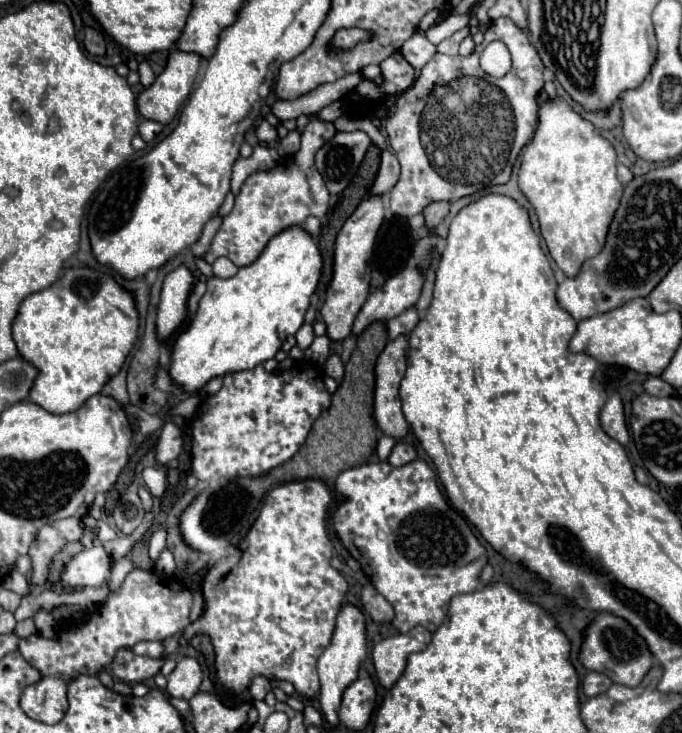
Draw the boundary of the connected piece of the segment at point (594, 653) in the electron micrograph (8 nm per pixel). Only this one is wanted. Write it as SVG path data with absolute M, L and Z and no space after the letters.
M602 612L586 630L586 640L580 650L580 662L594 672L604 672L612 682L624 686L638 686L654 664L654 654L648 650L646 640L620 616Z

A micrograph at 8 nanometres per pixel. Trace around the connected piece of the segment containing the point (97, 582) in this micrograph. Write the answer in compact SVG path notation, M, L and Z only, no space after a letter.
M94 546L80 552L66 564L62 572L62 584L74 588L84 588L84 586L100 588L108 582L110 568L112 568L112 560L106 554L106 550L102 546Z

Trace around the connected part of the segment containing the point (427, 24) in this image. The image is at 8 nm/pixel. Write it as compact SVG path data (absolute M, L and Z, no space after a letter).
M432 10L432 12L428 12L428 14L420 20L420 24L418 24L418 30L416 30L416 32L424 34L426 30L430 30L430 28L438 22L438 18L440 18L440 10Z

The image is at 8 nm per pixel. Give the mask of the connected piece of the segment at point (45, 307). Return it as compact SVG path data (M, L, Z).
M74 266L68 268L56 284L22 300L12 322L12 336L18 346L20 358L30 362L38 370L28 400L52 414L68 414L80 408L84 400L98 394L108 378L120 370L124 358L132 350L138 336L138 312L134 308L134 296L120 284L116 284L110 274Z

